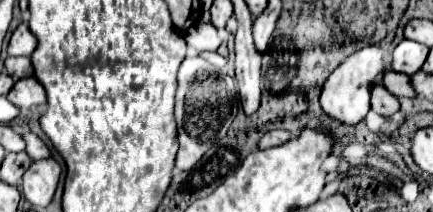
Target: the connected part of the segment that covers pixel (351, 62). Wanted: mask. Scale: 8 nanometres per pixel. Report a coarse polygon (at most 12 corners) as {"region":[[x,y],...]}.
{"region":[[362,49],[326,79],[322,109],[348,125],[370,111],[386,53]]}

